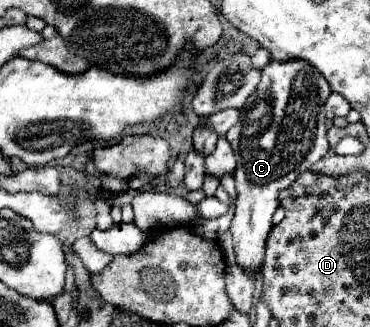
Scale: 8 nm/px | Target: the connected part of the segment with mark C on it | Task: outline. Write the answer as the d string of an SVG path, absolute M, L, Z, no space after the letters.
M299 59L287 61L287 63L269 61L267 67L261 71L261 83L257 85L255 93L247 99L247 103L241 111L239 123L233 125L225 133L225 137L229 139L229 143L235 151L235 157L237 157L237 167L235 167L235 175L233 175L235 187L237 187L237 207L235 207L235 217L231 221L231 233L233 233L237 263L245 269L257 271L263 263L265 241L273 227L271 217L273 217L275 209L279 207L281 191L285 191L297 179L297 175L307 171L329 151L329 143L325 139L327 117L325 117L325 109L321 107L321 105L325 105L325 99L329 97L329 93L331 93L331 89L327 85L327 81L323 79L323 75L319 75L319 71L311 65L307 65L305 61L299 61Z

